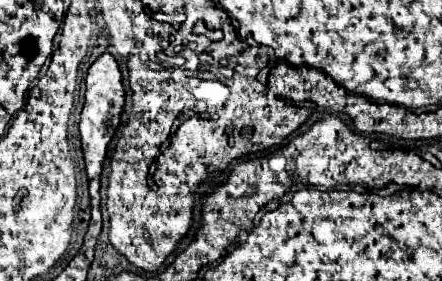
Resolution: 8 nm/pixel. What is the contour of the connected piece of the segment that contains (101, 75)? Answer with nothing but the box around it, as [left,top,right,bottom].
[80,53,124,203]

